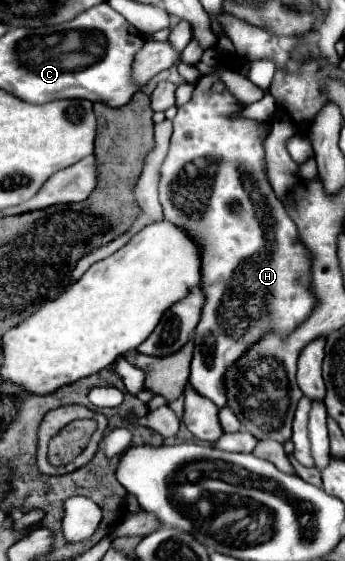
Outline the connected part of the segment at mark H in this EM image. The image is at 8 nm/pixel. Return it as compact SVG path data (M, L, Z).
M204 75L196 83L192 99L178 107L172 123L174 133L170 139L170 149L160 165L160 205L164 209L164 219L180 227L196 241L202 261L202 277L198 287L204 291L204 307L194 329L190 383L200 395L212 399L218 407L224 407L226 391L222 373L228 363L238 359L250 343L256 343L270 329L276 329L280 335L288 335L314 309L316 301L308 291L310 255L300 243L296 225L286 215L282 201L274 195L262 169L266 123L240 117L236 97L230 95L216 75Z

